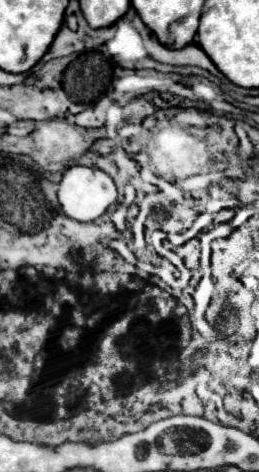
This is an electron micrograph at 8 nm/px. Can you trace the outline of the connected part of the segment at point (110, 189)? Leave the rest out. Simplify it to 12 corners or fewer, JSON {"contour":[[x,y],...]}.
{"contour":[[73,165],[57,199],[65,217],[91,223],[115,203],[101,169]]}

